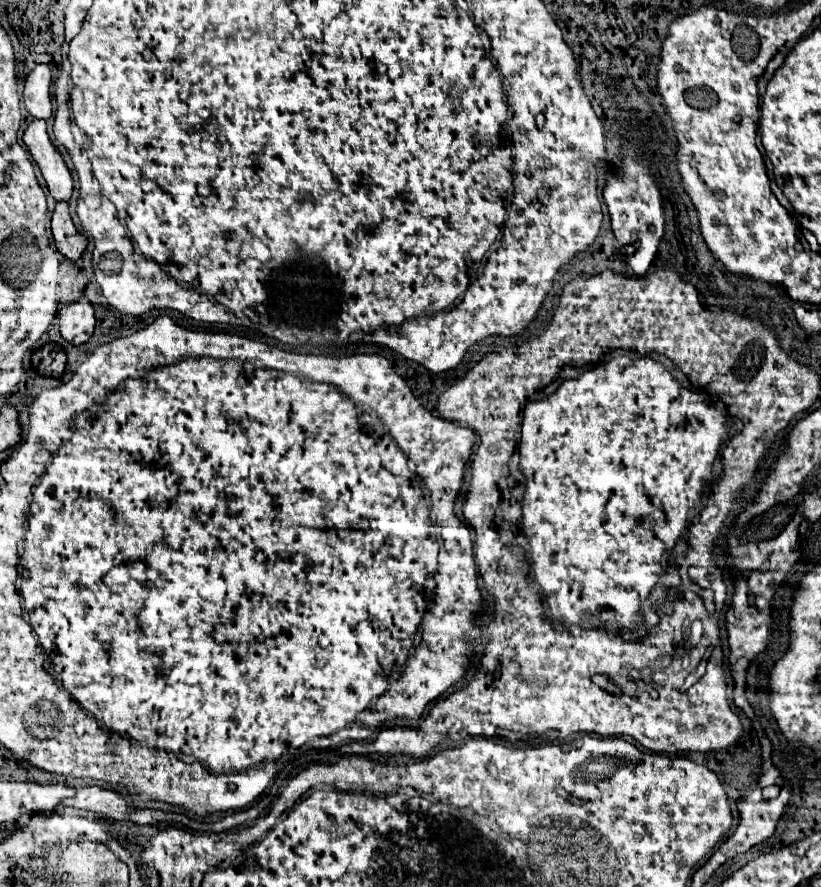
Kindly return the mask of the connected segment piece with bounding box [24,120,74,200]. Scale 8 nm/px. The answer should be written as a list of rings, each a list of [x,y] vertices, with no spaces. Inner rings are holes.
[[[44,120],[30,122],[30,126],[24,132],[24,144],[28,146],[36,164],[40,166],[52,198],[54,200],[70,200],[72,190],[74,190],[72,174],[70,174],[62,154],[52,144]]]

